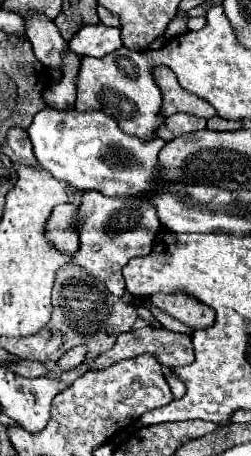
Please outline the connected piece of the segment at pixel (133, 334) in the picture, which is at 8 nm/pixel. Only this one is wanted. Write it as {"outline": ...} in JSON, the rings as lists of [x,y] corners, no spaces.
{"outline":[[[141,328],[141,330],[131,330],[131,332],[125,332],[117,338],[115,346],[103,354],[103,356],[97,356],[95,360],[87,360],[87,368],[89,370],[105,370],[109,368],[113,362],[119,362],[119,360],[125,360],[125,358],[133,358],[133,356],[139,356],[139,354],[153,354],[157,358],[157,362],[161,366],[167,366],[167,368],[179,368],[179,366],[187,366],[193,362],[193,344],[191,344],[191,336],[185,336],[185,334],[175,334],[175,332],[169,332],[165,328],[157,330],[157,328]]]}

